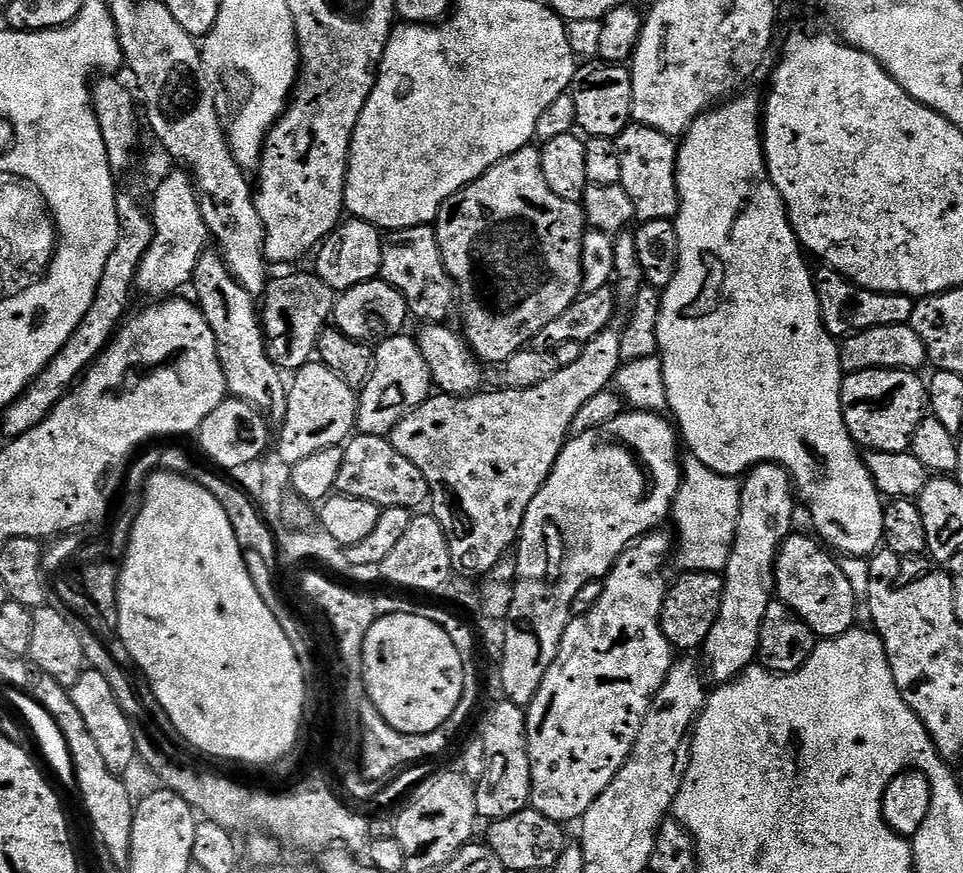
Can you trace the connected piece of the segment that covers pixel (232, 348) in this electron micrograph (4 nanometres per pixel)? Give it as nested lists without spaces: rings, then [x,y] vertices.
[[[205,250],[201,254],[190,288],[196,291],[195,303],[206,318],[210,330],[214,330],[218,362],[222,366],[227,395],[244,400],[261,413],[273,412],[276,418],[283,417],[288,405],[288,388],[281,369],[276,368],[268,357],[261,313],[252,295],[236,281],[234,274],[230,274],[219,251]]]

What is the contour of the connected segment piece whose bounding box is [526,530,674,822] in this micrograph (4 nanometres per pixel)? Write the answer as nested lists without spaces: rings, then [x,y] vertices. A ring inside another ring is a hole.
[[[653,530],[648,535],[640,537],[631,548],[627,548],[616,559],[616,565],[612,567],[611,572],[603,579],[604,589],[596,605],[584,616],[578,616],[568,621],[568,629],[564,631],[564,637],[558,646],[558,654],[554,658],[550,670],[546,670],[546,678],[542,678],[532,703],[527,705],[528,753],[532,763],[532,799],[530,804],[531,807],[535,808],[537,812],[541,812],[546,818],[557,822],[565,822],[564,820],[579,821],[586,814],[586,810],[590,810],[590,806],[594,801],[604,793],[606,786],[610,786],[610,782],[614,782],[618,770],[622,770],[622,766],[638,738],[638,730],[642,730],[642,722],[650,710],[652,697],[664,685],[664,679],[667,678],[668,672],[673,666],[674,649],[660,629],[660,611],[664,605],[664,593],[666,591],[664,563],[670,560],[670,553],[674,548],[673,537],[669,533],[668,536],[664,533],[664,530]]]

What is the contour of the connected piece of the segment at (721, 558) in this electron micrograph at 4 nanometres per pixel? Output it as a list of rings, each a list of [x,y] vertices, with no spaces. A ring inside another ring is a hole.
[[[694,458],[689,459],[689,464],[687,461],[686,475],[680,481],[680,489],[670,513],[671,519],[676,519],[674,536],[678,541],[674,560],[681,564],[684,572],[723,573],[736,533],[740,485],[739,479],[718,474]]]

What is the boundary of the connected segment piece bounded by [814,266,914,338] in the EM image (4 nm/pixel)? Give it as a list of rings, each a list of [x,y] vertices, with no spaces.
[[[820,266],[820,269],[817,267],[814,279],[820,317],[831,336],[840,338],[845,335],[846,330],[849,333],[861,332],[874,326],[898,326],[911,321],[913,297],[903,296],[900,292],[875,292],[860,288],[827,266]]]

